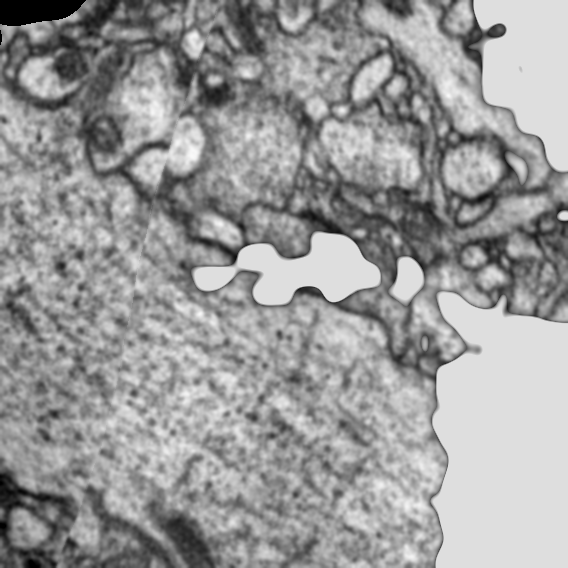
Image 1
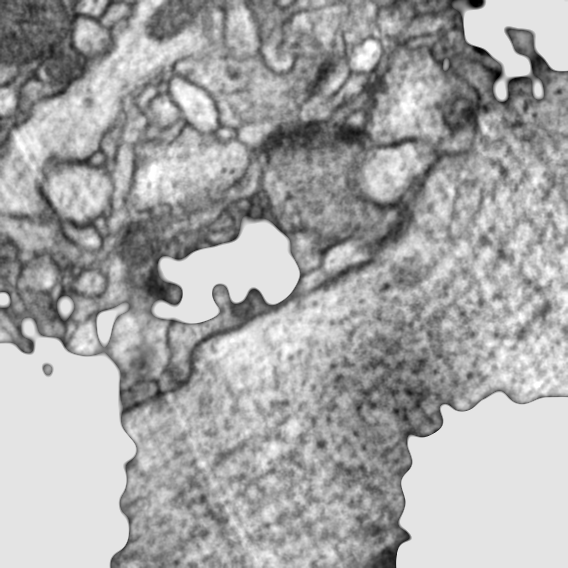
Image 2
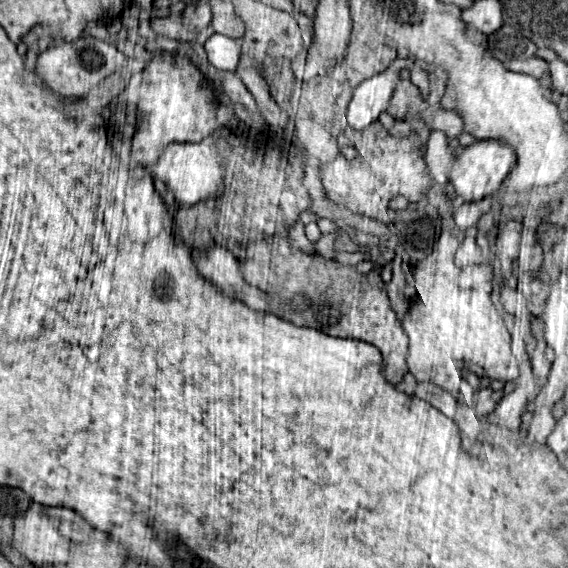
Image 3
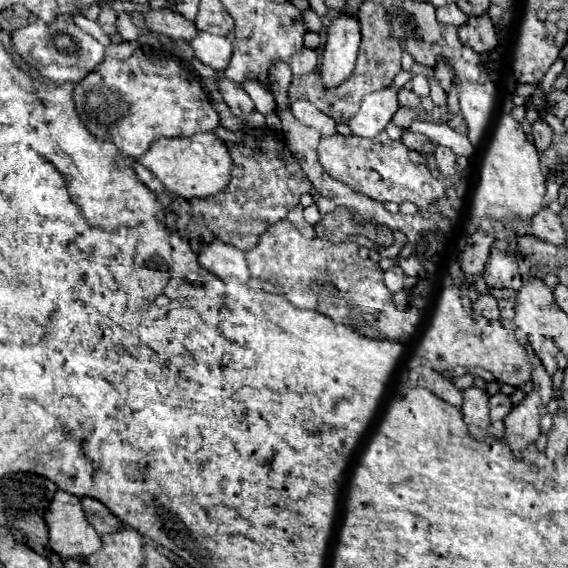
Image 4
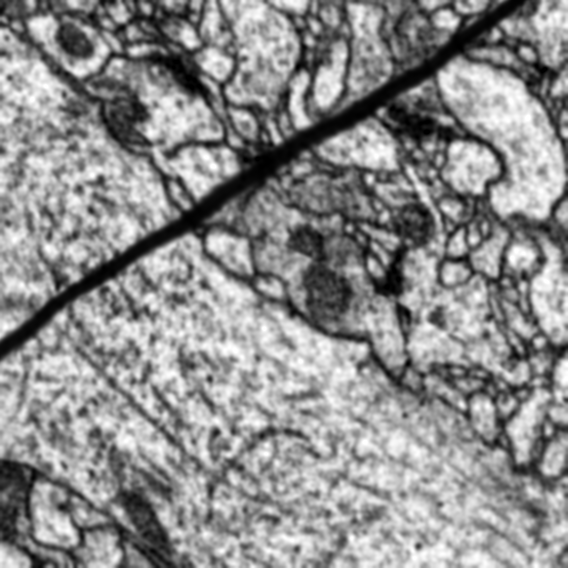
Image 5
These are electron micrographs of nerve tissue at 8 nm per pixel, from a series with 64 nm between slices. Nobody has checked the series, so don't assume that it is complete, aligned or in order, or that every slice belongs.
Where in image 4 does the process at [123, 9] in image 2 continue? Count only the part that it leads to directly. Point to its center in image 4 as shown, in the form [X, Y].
[452, 14]

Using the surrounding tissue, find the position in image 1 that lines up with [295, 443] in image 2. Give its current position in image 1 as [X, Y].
[279, 416]

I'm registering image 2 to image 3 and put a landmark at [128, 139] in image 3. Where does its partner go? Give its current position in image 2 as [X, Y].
[453, 126]

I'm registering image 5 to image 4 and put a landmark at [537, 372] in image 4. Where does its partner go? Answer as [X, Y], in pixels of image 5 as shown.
[513, 356]

